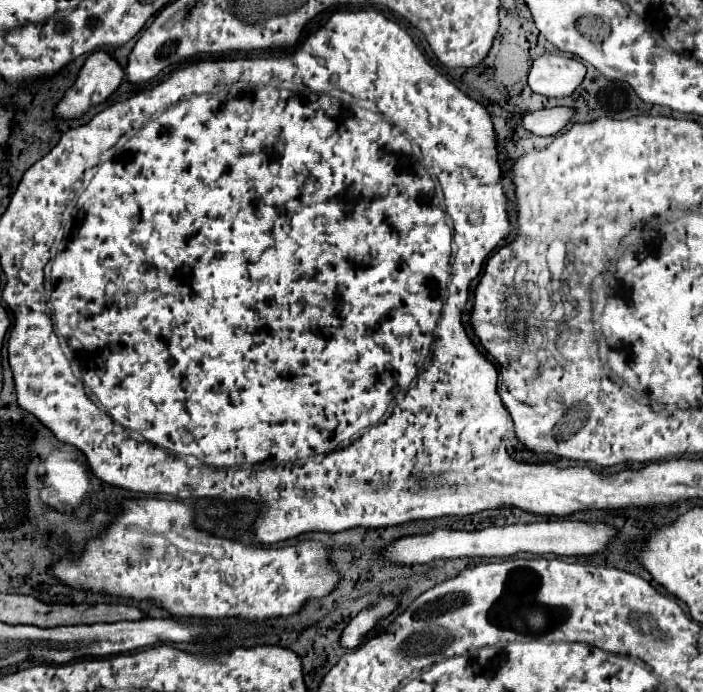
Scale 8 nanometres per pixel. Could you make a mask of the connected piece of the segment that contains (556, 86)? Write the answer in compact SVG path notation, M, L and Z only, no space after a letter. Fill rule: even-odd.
M539 56L529 72L529 88L547 98L571 96L585 78L585 66L575 58Z

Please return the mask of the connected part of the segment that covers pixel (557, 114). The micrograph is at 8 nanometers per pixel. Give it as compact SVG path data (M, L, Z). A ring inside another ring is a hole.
M555 106L555 108L545 108L545 110L525 114L523 124L529 132L537 136L553 136L553 134L559 134L575 114L577 114L575 108Z

